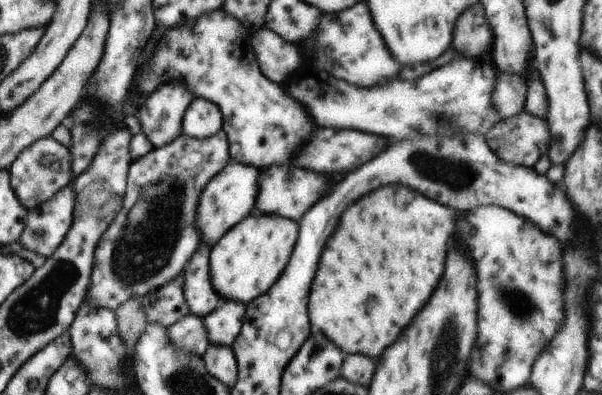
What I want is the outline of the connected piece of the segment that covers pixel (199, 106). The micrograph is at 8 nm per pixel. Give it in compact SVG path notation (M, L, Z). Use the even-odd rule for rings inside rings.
M196 98L188 106L188 112L185 112L180 126L183 128L182 134L189 137L203 139L204 136L212 136L222 128L220 108L214 102Z

